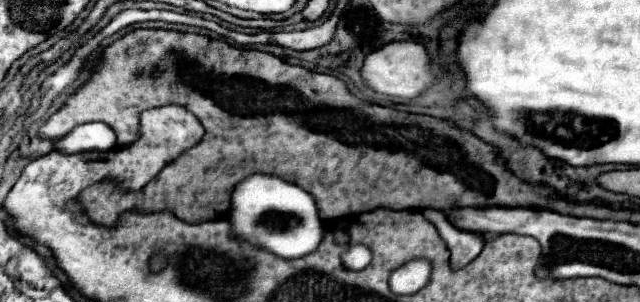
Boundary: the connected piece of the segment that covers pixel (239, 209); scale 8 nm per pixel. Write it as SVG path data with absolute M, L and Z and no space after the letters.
M253 174L237 184L231 196L229 220L237 238L245 238L247 242L253 242L285 260L313 252L327 228L327 224L319 218L315 200L309 192L277 176L265 174Z

